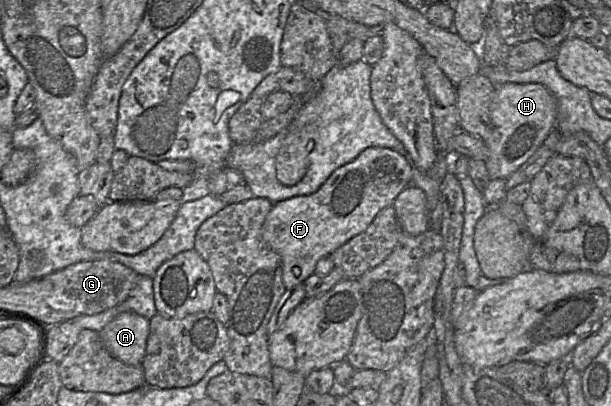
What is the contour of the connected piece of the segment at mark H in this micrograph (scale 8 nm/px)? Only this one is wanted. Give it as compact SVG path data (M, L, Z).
M505 83L497 86L490 112L491 135L485 142L489 156L485 161L490 180L506 179L518 170L543 144L556 127L557 100L539 83Z

